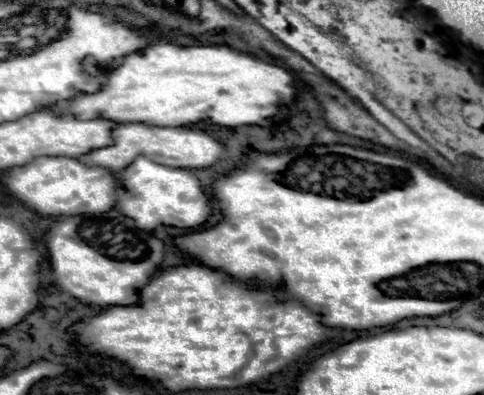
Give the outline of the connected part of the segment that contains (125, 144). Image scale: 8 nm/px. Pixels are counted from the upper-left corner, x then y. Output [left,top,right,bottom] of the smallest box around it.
[80,123,222,171]

